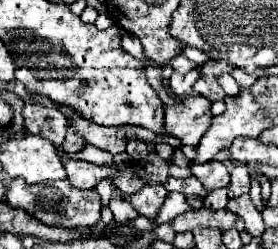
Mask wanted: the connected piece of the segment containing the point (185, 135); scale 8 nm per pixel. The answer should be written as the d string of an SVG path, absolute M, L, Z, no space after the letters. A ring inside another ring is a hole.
M162 86L158 88L158 94L164 96L162 102L166 108L166 134L180 138L184 144L196 146L212 124L212 102L204 96L190 96L184 102L174 102Z

